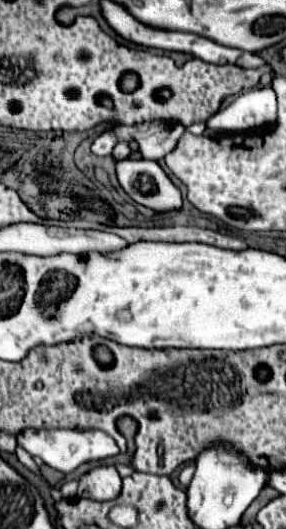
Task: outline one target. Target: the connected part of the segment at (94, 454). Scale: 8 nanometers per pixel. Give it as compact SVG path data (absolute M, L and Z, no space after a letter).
M29 428L17 434L17 444L25 448L31 456L39 456L47 466L63 474L77 470L85 462L95 462L119 454L115 440L97 428L87 428L87 430L31 430Z

